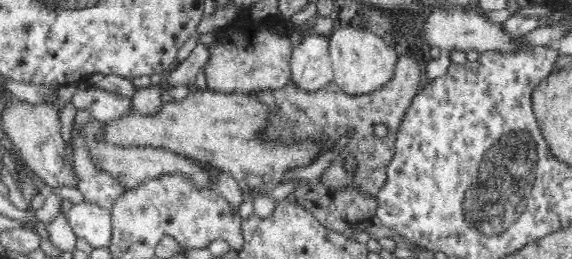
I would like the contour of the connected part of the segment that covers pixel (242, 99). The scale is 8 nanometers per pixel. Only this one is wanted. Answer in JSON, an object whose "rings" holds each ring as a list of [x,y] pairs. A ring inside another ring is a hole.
{"rings":[[[210,90],[188,93],[181,101],[165,102],[160,112],[155,117],[140,114],[136,109],[130,109],[122,118],[108,122],[107,136],[112,141],[119,142],[121,146],[159,147],[202,162],[207,162],[216,167],[220,172],[230,173],[243,193],[258,191],[270,193],[282,180],[286,170],[296,166],[310,166],[312,158],[318,154],[316,142],[308,144],[284,144],[284,142],[258,142],[256,132],[264,126],[264,118],[268,114],[268,103],[260,101],[253,95],[244,96],[240,93],[224,94]]]}

